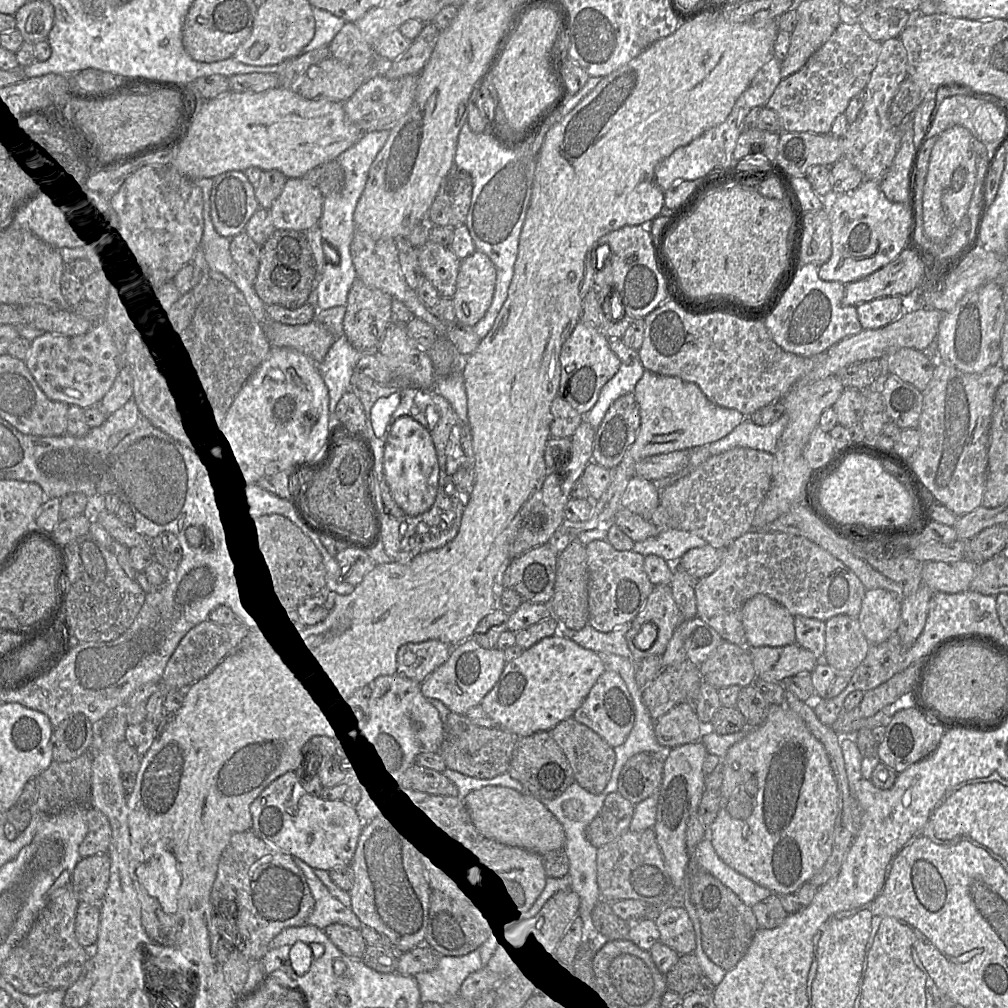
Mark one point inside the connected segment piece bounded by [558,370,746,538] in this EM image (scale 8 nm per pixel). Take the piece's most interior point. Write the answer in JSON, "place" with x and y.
{"place":[675,415]}

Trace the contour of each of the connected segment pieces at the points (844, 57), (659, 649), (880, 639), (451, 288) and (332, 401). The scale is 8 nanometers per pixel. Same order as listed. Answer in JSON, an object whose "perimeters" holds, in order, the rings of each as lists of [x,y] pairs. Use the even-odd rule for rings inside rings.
{"perimeters":[[[[841,22],[829,40],[798,72],[781,80],[765,107],[779,115],[782,120],[782,131],[829,134],[836,117],[845,112],[852,97],[865,89],[877,64],[880,50],[881,43],[872,40],[859,22],[855,24]]],[[[655,585],[651,594],[648,596],[643,608],[631,622],[631,628],[626,633],[626,642],[630,652],[636,661],[642,660],[650,656],[662,656],[667,645],[675,631],[682,622],[681,613],[674,601],[670,585]],[[648,622],[652,622],[657,626],[658,634],[654,644],[648,650],[641,651],[635,647],[634,638],[638,634],[640,628]]],[[[885,589],[866,591],[857,619],[870,646],[883,643],[897,631],[901,602],[895,593]]],[[[431,239],[416,249],[425,279],[434,285],[440,297],[452,298],[456,291],[461,260],[450,247],[444,247]]],[[[343,335],[336,338],[317,369],[328,389],[330,423],[335,419],[335,407],[341,397],[349,391],[350,377],[363,353],[355,349]]]]}

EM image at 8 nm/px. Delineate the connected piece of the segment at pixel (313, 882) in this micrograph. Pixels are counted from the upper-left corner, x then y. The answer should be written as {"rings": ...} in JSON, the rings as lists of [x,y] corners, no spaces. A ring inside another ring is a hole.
{"rings":[[[293,857],[294,862],[303,872],[310,891],[315,899],[315,907],[306,924],[324,930],[330,924],[344,924],[360,930],[363,923],[353,912],[335,898],[321,880],[315,875],[314,870],[302,860]]]}

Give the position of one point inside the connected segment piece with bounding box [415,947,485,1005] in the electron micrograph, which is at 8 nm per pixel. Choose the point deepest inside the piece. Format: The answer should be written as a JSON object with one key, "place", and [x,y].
{"place":[441,984]}

